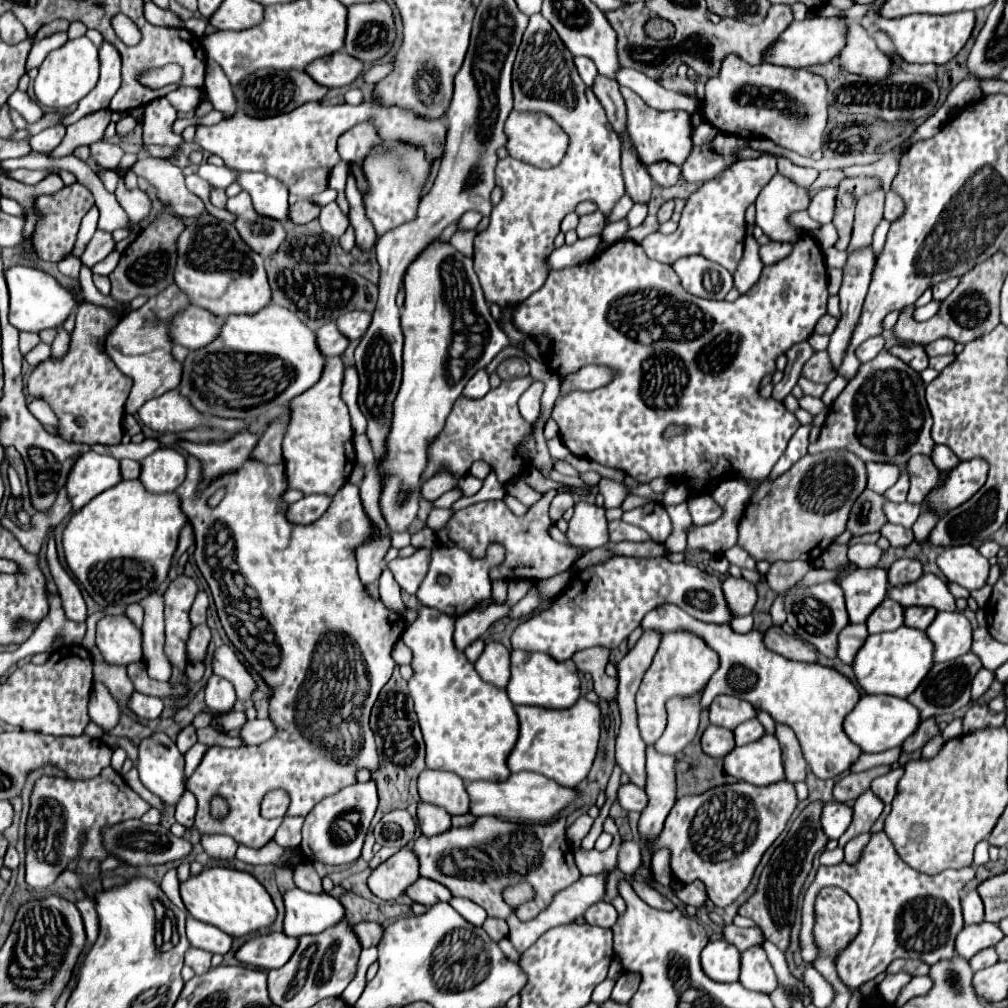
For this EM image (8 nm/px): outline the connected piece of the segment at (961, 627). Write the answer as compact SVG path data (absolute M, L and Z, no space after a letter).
M939 612L925 630L933 642L933 662L949 662L971 650L971 624L961 612Z

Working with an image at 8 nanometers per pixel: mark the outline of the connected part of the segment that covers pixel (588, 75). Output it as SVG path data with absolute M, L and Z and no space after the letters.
M575 56L575 66L577 66L577 70L579 70L581 80L591 88L593 80L595 80L595 76L597 76L597 68L595 68L593 60L591 60L591 58L585 58L585 56Z

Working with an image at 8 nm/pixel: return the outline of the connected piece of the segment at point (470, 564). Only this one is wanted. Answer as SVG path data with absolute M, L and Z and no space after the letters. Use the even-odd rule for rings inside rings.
M493 543L488 549L485 558L473 558L467 550L451 546L435 546L433 548L433 560L429 566L429 572L425 576L425 580L421 582L419 590L417 590L417 598L423 606L435 608L439 612L445 612L447 616L461 616L469 610L473 610L473 606L477 604L493 604L493 594L491 594L491 580L489 580L489 568L500 564L505 557L505 548L502 544ZM447 576L447 584L441 586L439 578Z

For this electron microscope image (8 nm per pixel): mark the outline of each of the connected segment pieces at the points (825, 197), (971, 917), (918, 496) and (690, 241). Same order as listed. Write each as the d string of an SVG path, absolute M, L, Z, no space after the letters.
M825 188L825 191L819 192L813 196L811 206L809 206L809 216L821 224L830 223L833 220L833 210L835 210L835 188Z
M975 890L967 892L961 898L961 908L963 908L963 920L965 924L977 924L983 922L983 902Z
M925 454L913 456L905 466L911 474L911 490L909 490L907 502L917 504L917 500L923 500L931 492L931 484L939 482L939 470L933 464L931 456L925 456Z
M759 156L759 158L749 158L749 160L739 160L737 164L733 164L733 168L729 168L729 172L723 172L721 176L717 176L717 180L707 180L695 193L687 200L685 207L681 213L679 220L679 228L665 236L661 232L649 234L647 238L643 238L641 248L645 250L645 254L657 262L663 264L673 264L677 258L681 256L689 256L689 254L699 254L711 262L721 264L723 268L727 268L729 272L735 272L741 256L743 256L743 240L745 240L745 210L749 208L751 202L755 202L755 198L759 196L761 188L771 180L771 176L777 172L777 158L775 156Z

